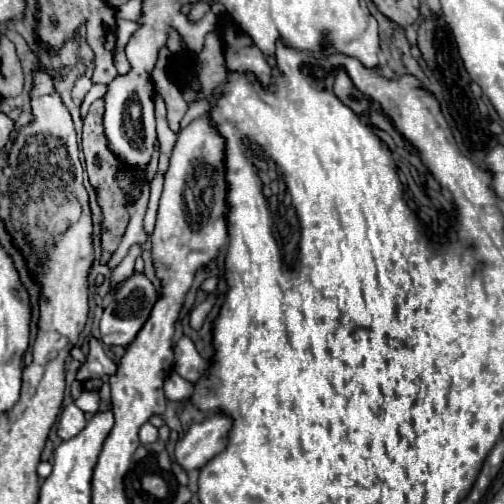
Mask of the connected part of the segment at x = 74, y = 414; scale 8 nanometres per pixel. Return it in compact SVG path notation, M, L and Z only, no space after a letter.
M73 403L67 405L61 413L61 419L59 419L59 427L57 427L57 433L63 441L75 437L77 433L81 433L85 429L87 421L85 421L85 415L81 409L77 409Z

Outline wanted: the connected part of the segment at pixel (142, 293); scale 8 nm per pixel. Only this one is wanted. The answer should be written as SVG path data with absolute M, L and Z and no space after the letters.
M133 273L121 285L121 289L115 293L113 303L109 303L109 307L103 311L103 317L101 317L101 339L103 339L103 343L127 347L137 337L137 333L141 331L145 321L149 319L151 309L157 303L157 299L159 299L159 293L157 293L155 285L145 277L145 273Z

